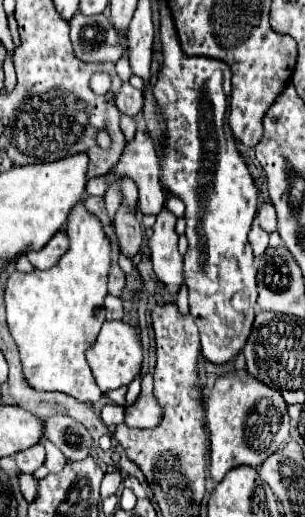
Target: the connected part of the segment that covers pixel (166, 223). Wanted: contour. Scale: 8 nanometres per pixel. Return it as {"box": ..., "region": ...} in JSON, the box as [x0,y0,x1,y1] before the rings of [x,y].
{"box":[148,212,184,294],"region":[[[160,212],[152,228],[154,234],[148,240],[154,272],[168,294],[178,294],[184,284],[184,266],[178,252],[178,234],[174,232],[174,222],[176,216],[172,212]]]}

